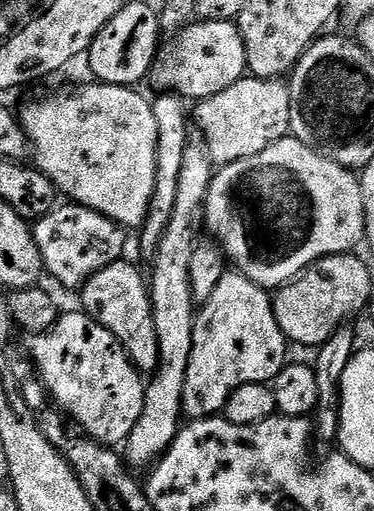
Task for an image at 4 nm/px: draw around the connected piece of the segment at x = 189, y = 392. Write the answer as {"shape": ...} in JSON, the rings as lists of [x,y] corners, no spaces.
{"shape":[[[223,271],[220,282],[216,282],[216,290],[212,290],[207,300],[201,301],[194,317],[192,354],[188,361],[182,400],[183,413],[190,420],[207,420],[209,416],[225,413],[228,398],[232,398],[232,394],[240,390],[240,386],[270,384],[281,374],[282,368],[288,364],[286,348],[288,349],[288,341],[276,322],[271,293],[246,278],[242,272]]]}

